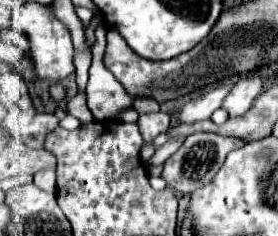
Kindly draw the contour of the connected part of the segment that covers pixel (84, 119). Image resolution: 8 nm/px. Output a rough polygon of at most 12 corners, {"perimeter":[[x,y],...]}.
{"perimeter":[[86,95],[72,97],[66,111],[80,121],[80,125],[94,121]]}

